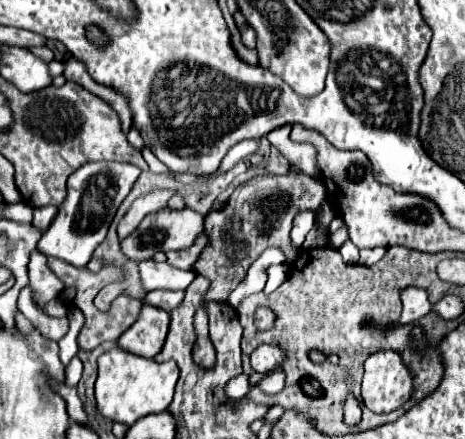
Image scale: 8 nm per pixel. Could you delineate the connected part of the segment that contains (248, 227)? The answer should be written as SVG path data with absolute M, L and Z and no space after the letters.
M284 174L284 176L254 176L256 190L268 200L262 204L254 196L232 196L222 210L210 212L206 216L206 236L210 238L210 246L202 252L200 260L194 264L194 272L206 276L212 284L206 294L208 300L224 302L232 290L232 282L242 282L250 264L270 246L280 246L280 242L288 240L288 232L292 228L292 218L304 210L314 210L322 200L326 200L326 188L320 180L310 178L306 174Z

